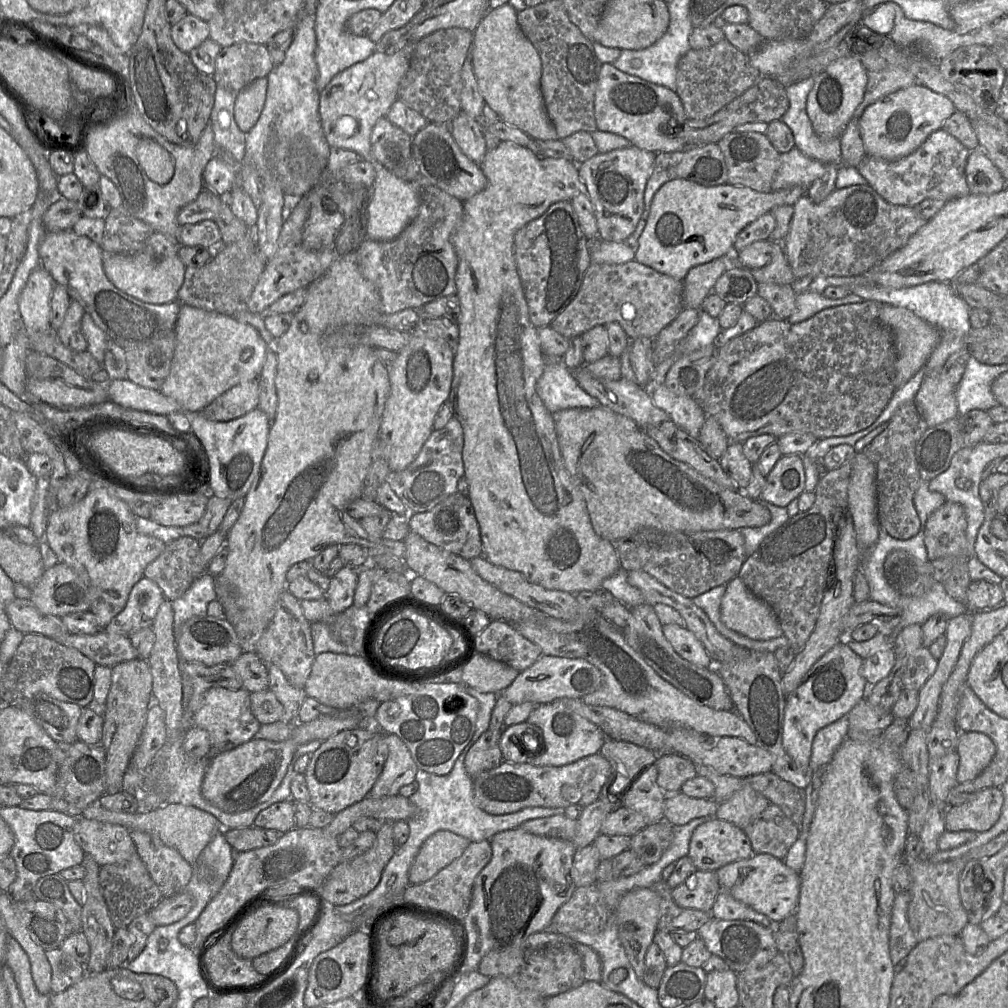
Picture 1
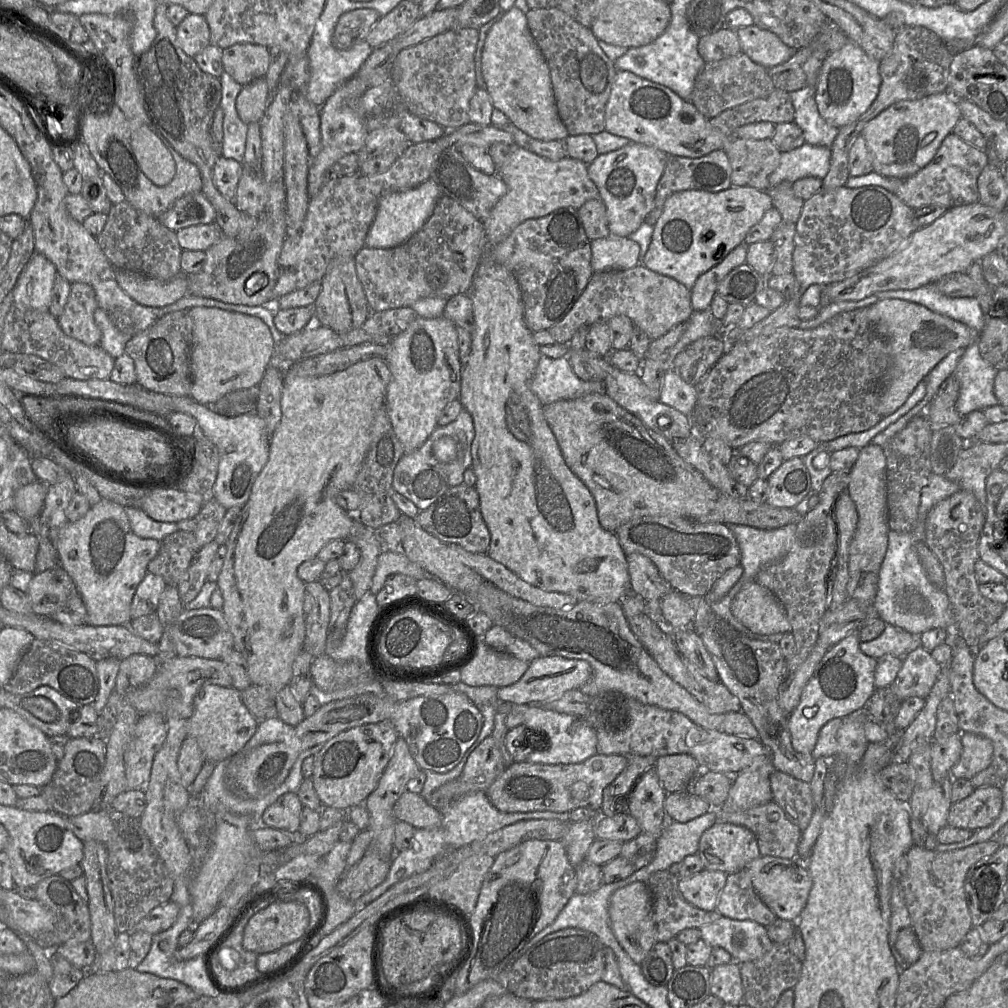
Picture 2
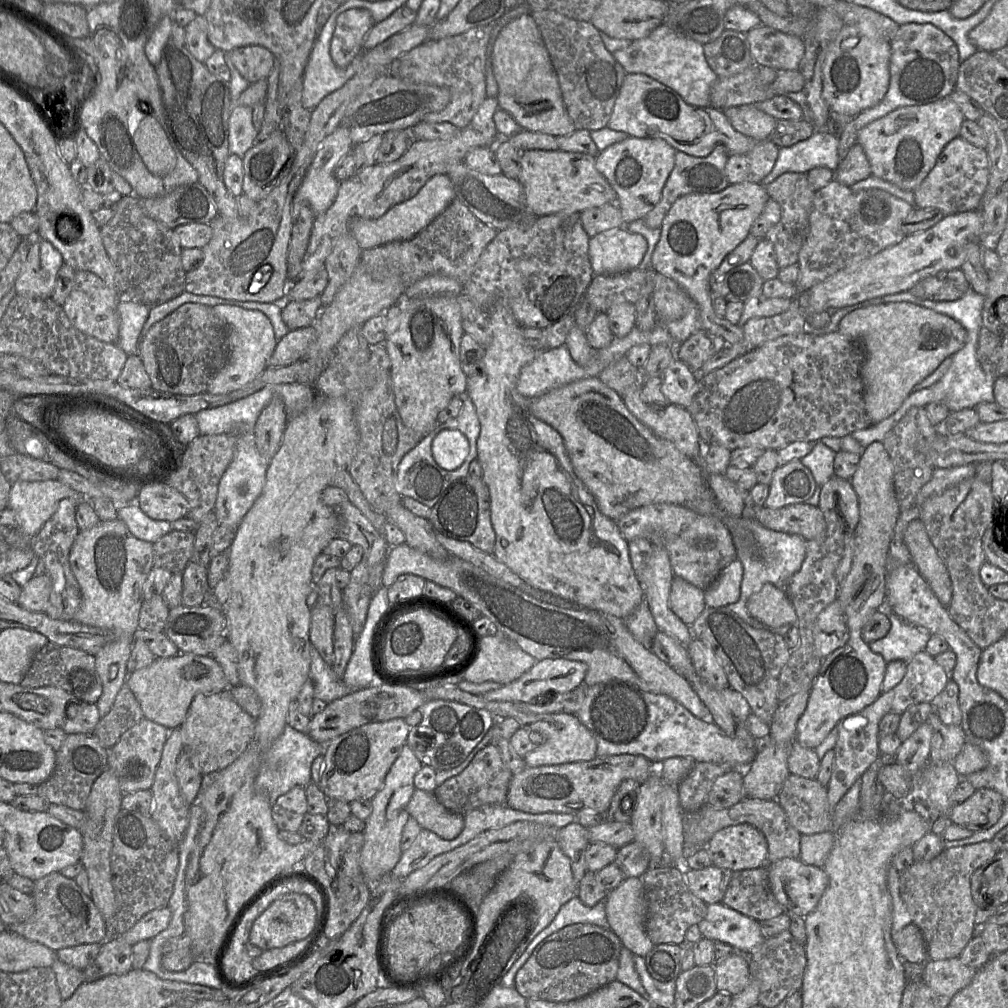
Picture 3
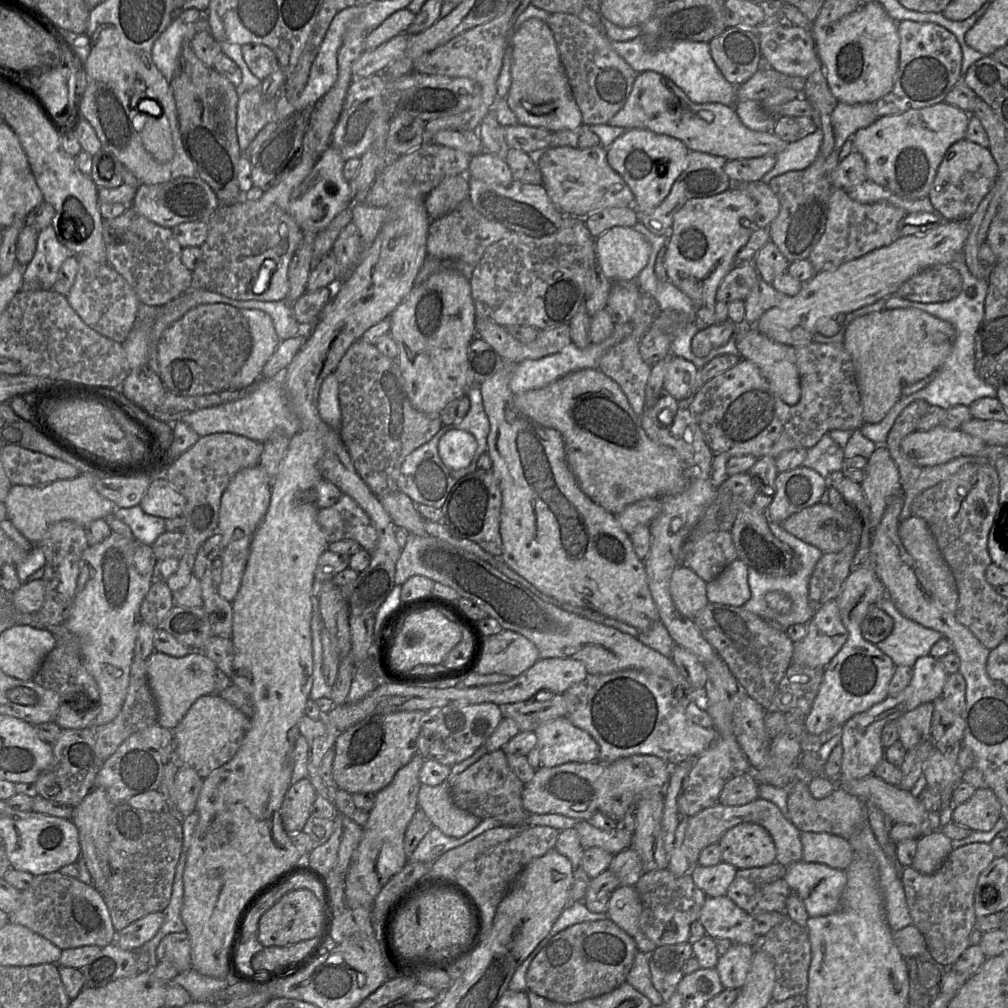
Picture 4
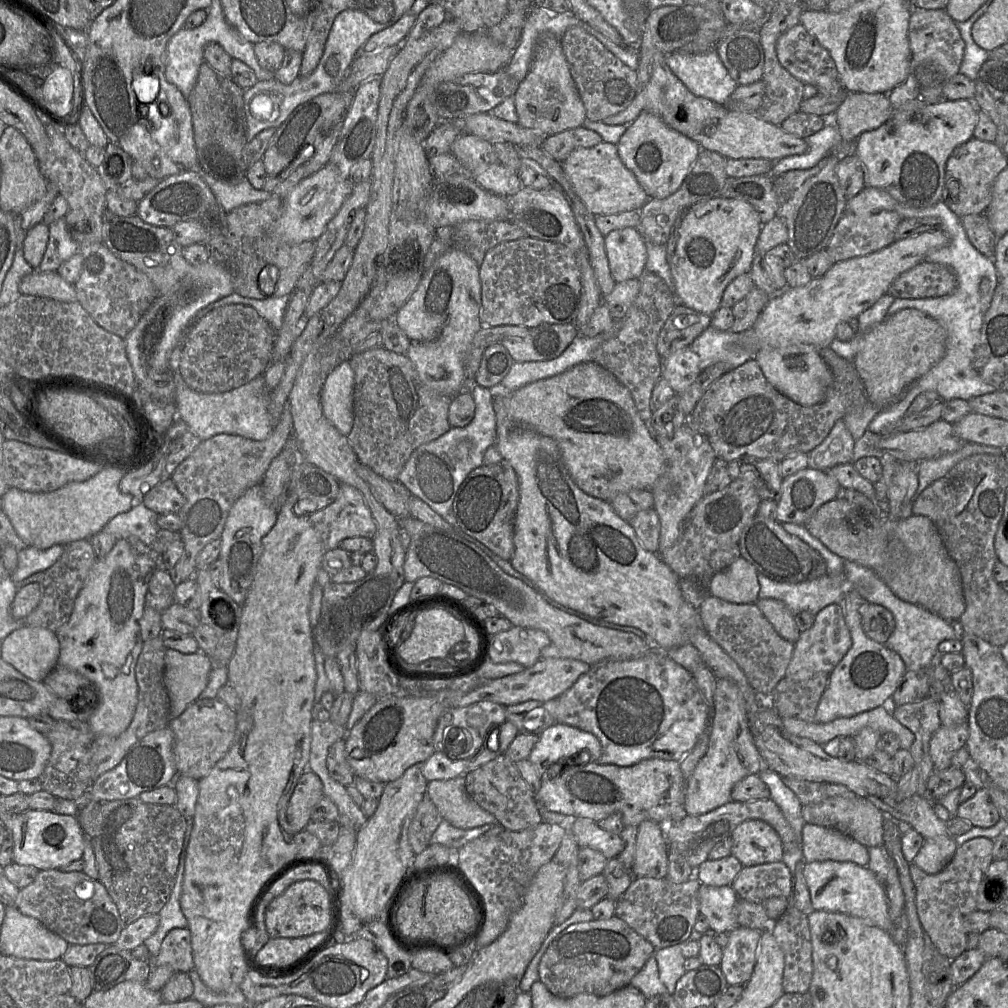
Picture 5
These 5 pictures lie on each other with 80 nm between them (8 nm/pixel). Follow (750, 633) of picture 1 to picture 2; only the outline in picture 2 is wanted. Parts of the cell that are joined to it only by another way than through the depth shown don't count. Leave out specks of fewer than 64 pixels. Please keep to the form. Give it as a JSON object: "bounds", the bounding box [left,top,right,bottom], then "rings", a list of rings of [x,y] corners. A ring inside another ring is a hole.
{"bounds":[731,582,790,635],"rings":[[[755,582],[745,584],[731,604],[733,617],[752,633],[771,635],[790,632],[783,605],[775,595]]]}

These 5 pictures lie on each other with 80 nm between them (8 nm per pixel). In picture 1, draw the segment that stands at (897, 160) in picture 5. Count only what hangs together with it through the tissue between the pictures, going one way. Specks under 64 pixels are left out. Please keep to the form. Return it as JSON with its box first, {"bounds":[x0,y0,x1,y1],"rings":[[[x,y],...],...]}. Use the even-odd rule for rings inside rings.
{"bounds":[859,85,956,160],"rings":[[[922,85],[893,92],[869,105],[859,118],[859,129],[868,156],[896,160],[913,153],[944,121],[956,112],[952,101]]]}

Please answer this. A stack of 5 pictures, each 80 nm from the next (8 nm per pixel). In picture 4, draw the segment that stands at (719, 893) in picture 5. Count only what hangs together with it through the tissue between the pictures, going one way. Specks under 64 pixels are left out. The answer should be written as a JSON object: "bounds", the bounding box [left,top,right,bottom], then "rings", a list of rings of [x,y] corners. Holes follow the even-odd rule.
{"bounds":[699,895,761,946],"rings":[[[726,895],[718,897],[707,897],[706,902],[701,910],[699,922],[704,926],[706,935],[712,938],[726,938],[733,943],[747,944],[758,946],[761,937],[754,932],[753,917],[737,906]]]}

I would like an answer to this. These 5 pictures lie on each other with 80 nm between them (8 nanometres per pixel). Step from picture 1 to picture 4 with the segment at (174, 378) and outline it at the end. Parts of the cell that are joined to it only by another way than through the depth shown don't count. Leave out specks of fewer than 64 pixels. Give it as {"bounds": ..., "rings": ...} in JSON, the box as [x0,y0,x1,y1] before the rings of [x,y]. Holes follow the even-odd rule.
{"bounds":[228,309,280,390],"rings":[[[254,309],[239,310],[248,321],[252,348],[247,361],[231,380],[228,390],[241,389],[260,380],[264,366],[280,343],[267,313]]]}

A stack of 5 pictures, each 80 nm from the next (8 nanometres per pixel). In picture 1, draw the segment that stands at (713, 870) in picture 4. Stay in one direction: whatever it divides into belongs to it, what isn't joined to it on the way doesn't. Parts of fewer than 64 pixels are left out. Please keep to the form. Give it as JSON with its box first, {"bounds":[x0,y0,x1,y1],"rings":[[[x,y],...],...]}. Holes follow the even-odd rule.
{"bounds":[672,870,721,913],"rings":[[[697,870],[672,890],[672,898],[679,907],[710,913],[721,890],[715,871]]]}

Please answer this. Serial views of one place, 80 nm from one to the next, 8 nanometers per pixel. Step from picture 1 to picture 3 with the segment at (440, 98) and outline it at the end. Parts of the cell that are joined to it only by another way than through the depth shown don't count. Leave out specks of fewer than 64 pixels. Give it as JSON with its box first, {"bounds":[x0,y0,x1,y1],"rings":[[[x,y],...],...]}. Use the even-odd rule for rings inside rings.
{"bounds":[389,25,492,128],"rings":[[[492,25],[478,26],[468,31],[439,40],[427,39],[396,58],[389,67],[392,76],[415,83],[447,87],[451,94],[448,105],[441,111],[424,116],[429,123],[451,123],[458,128],[471,125],[473,116],[486,99],[487,46],[491,38]]]}

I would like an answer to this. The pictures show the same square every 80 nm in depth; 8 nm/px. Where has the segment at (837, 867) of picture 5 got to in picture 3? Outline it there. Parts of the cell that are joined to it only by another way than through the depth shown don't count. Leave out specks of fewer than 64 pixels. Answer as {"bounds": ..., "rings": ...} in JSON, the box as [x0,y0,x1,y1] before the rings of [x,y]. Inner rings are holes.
{"bounds":[766,858,829,915],"rings":[[[799,858],[770,861],[766,867],[769,887],[787,914],[808,915],[829,883],[823,867],[805,864]]]}

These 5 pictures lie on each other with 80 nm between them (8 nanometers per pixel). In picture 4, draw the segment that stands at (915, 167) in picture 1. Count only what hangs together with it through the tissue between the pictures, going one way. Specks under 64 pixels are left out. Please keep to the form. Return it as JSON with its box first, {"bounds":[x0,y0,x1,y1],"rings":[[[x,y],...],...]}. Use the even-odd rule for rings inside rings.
{"bounds":[927,138,998,221],"rings":[[[964,138],[948,148],[927,198],[947,221],[968,221],[992,189],[998,175],[998,166],[989,148]]]}

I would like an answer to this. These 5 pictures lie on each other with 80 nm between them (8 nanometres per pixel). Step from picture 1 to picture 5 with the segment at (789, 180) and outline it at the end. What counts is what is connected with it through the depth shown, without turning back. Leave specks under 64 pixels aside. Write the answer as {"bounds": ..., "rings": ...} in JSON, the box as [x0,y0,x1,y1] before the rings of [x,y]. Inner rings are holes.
{"bounds":[769,115,855,178],"rings":[[[834,115],[824,118],[826,125],[815,134],[804,138],[808,145],[807,151],[774,162],[769,173],[770,177],[776,178],[789,170],[812,168],[831,152],[836,153],[837,156],[841,153],[843,156],[855,154],[855,146],[851,143],[843,144],[839,129],[834,124]]]}

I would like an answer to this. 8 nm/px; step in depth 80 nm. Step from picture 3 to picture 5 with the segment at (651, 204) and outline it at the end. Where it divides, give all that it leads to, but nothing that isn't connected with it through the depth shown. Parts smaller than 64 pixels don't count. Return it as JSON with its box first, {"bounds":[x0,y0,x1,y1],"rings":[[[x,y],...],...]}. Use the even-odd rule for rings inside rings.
{"bounds":[616,112,702,199],"rings":[[[642,112],[628,124],[616,145],[623,164],[635,175],[650,199],[664,199],[674,193],[702,150],[696,141],[669,127],[661,118],[649,112]]]}

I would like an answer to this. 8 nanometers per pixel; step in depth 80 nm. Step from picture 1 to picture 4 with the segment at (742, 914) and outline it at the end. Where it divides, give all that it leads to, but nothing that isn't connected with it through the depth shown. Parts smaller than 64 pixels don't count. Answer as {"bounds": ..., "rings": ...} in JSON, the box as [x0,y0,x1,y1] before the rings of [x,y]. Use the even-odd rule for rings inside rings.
{"bounds":[726,863,791,915],"rings":[[[772,863],[738,869],[726,896],[750,915],[785,912],[791,889],[785,880],[786,866]]]}

